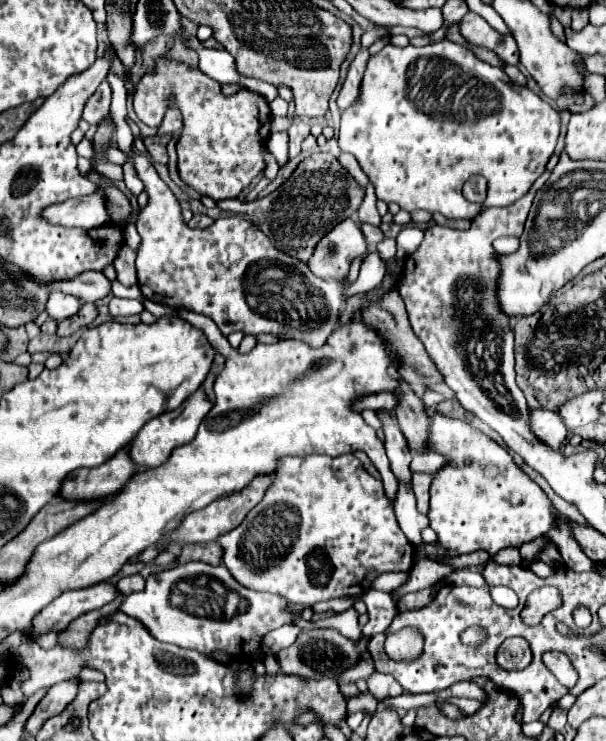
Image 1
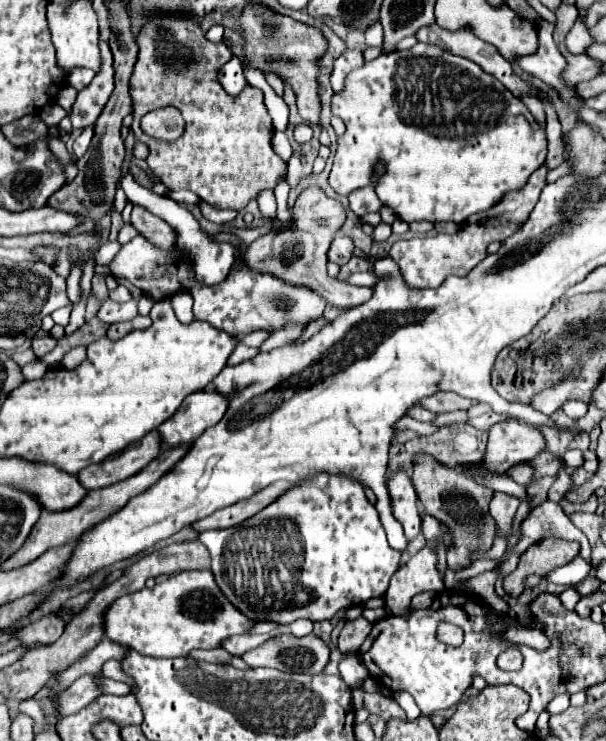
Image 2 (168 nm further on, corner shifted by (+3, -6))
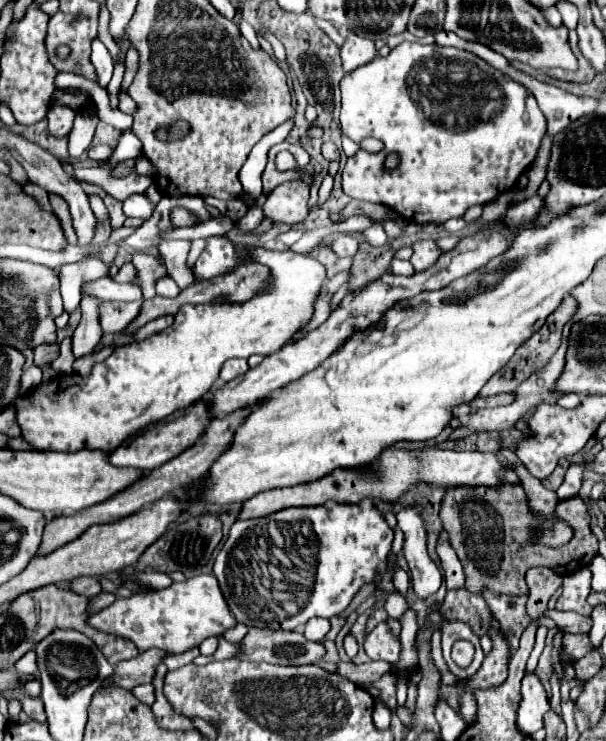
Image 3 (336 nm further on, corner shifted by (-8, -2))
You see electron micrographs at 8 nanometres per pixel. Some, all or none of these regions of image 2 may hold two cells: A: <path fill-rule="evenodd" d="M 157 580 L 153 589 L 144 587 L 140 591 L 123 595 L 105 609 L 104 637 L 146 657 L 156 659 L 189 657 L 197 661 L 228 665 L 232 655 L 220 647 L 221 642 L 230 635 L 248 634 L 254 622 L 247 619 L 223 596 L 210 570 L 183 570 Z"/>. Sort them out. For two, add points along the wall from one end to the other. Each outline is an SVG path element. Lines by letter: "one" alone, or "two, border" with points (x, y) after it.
A: two, border (219, 646), (213, 648), (193, 648), (187, 656)

